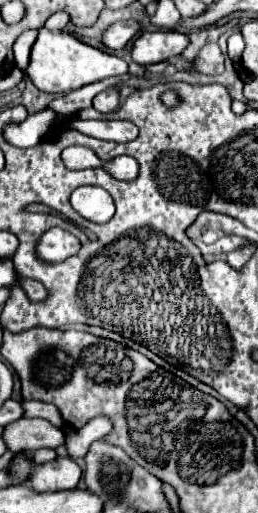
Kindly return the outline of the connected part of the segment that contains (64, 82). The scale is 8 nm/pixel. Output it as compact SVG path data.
M42 28L38 34L38 40L32 46L32 54L30 54L30 62L24 68L26 78L42 92L70 92L76 88L82 88L86 84L104 80L108 76L116 76L116 74L124 74L128 72L128 64L108 52L102 52L94 46L88 46L80 40L76 40L70 32L58 30L46 30Z

